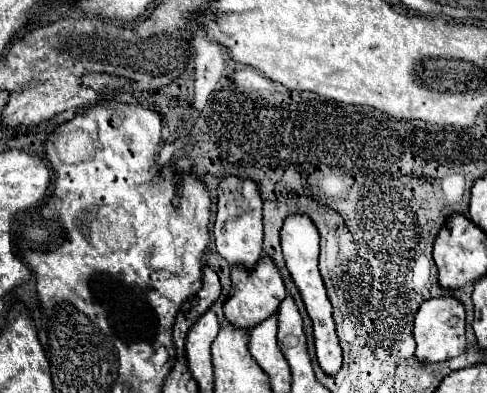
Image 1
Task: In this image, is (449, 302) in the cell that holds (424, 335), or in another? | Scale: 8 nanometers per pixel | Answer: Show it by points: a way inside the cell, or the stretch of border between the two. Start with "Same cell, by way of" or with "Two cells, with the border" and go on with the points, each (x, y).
Same cell, by way of (430, 315)

